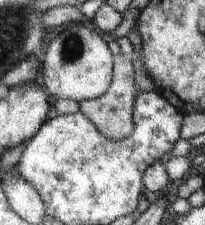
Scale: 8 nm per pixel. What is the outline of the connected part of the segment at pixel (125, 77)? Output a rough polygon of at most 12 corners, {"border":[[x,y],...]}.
{"border":[[115,55],[115,78],[80,111],[109,140],[135,132],[138,97],[130,56]]}

